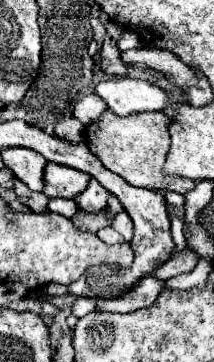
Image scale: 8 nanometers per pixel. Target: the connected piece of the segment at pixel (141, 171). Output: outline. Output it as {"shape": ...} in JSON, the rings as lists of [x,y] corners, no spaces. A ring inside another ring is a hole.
{"shape":[[[105,111],[99,121],[87,125],[87,145],[103,161],[103,165],[121,175],[127,183],[135,187],[145,187],[153,191],[175,191],[187,193],[195,187],[191,179],[169,179],[163,175],[161,167],[169,151],[169,125],[171,117],[165,113],[137,113],[129,117],[119,117],[111,111]]]}

